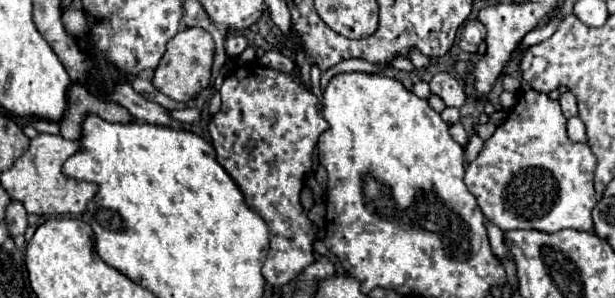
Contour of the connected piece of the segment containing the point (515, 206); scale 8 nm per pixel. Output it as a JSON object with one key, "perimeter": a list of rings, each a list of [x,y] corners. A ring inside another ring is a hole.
{"perimeter":[[[525,89],[519,93],[517,105],[511,109],[507,121],[495,129],[495,133],[483,141],[483,149],[475,161],[469,163],[465,173],[465,185],[475,195],[483,215],[501,231],[513,229],[537,229],[543,233],[555,233],[561,229],[593,231],[591,211],[597,205],[597,191],[593,187],[597,159],[589,145],[575,143],[567,137],[567,119],[561,113],[559,101],[547,93]]]}

